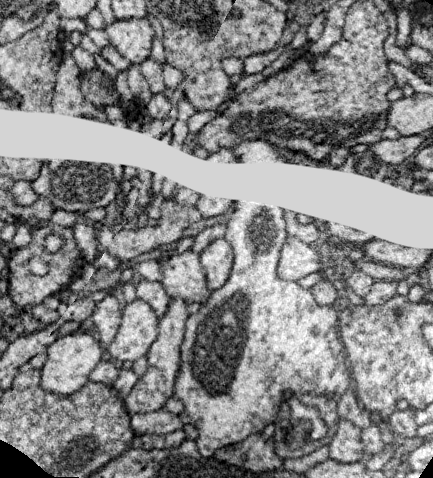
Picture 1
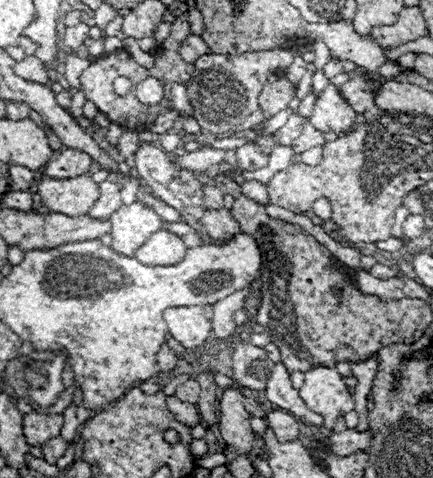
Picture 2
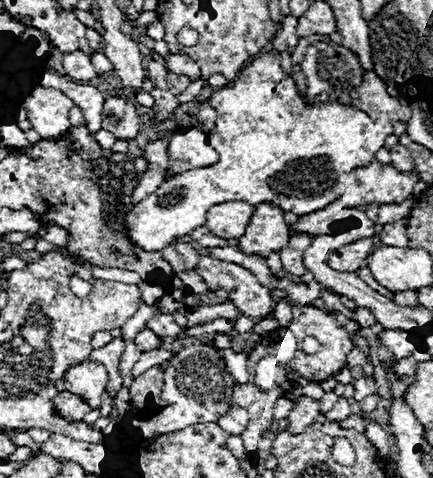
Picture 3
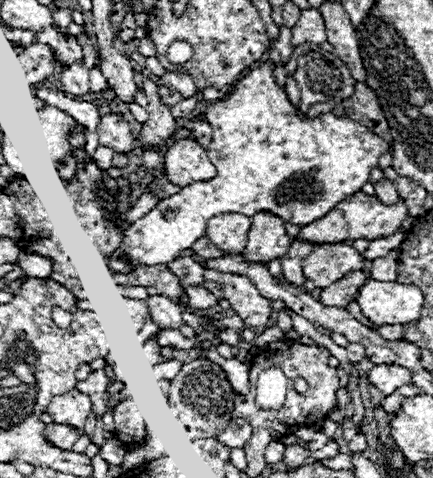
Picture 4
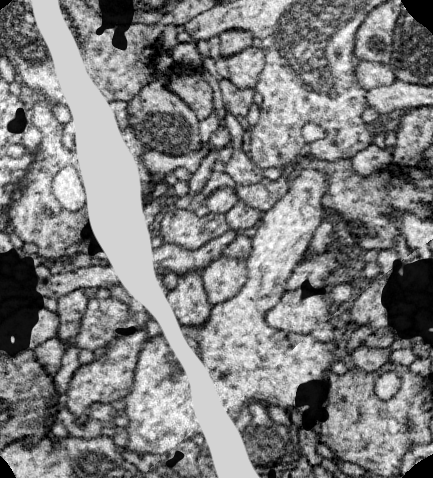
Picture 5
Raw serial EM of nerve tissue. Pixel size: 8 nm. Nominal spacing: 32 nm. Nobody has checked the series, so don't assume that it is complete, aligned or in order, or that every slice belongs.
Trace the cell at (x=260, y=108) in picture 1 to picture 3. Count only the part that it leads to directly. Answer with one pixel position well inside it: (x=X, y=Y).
(x=82, y=193)

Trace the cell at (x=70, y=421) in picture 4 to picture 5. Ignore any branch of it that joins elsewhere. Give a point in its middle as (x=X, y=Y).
(x=244, y=67)

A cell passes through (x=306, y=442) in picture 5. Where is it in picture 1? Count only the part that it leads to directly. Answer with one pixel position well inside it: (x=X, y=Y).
(x=348, y=408)

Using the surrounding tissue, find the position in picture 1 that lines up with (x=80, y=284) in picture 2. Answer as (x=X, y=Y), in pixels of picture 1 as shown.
(x=225, y=350)

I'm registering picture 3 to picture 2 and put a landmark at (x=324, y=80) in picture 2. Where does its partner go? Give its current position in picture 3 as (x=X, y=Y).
(x=101, y=415)

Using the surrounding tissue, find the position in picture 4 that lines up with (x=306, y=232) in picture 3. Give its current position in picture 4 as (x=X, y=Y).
(x=306, y=242)

